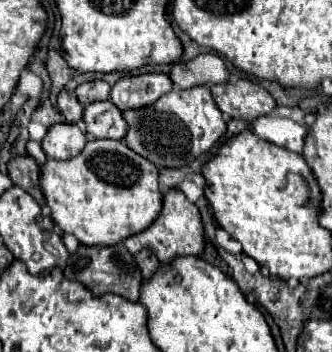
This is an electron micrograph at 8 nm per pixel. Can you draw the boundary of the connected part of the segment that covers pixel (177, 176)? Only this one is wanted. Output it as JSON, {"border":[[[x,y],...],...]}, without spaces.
{"border":[[[159,168],[159,186],[161,186],[161,190],[177,188],[183,180],[193,180],[199,188],[205,188],[205,180],[203,180],[201,174],[193,174],[189,170],[181,170],[181,168]]]}

